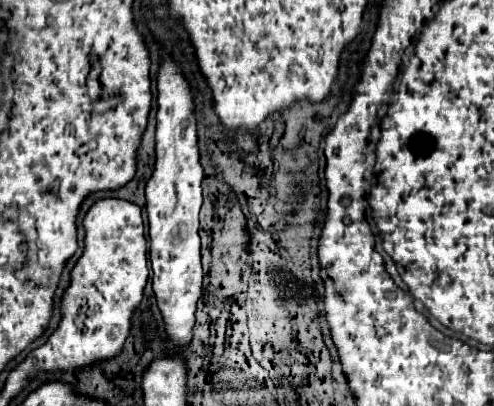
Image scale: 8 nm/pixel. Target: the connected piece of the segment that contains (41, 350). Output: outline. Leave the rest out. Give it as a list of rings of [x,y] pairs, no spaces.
[[[117,197],[99,199],[85,213],[83,227],[85,249],[61,297],[59,327],[25,359],[25,365],[35,365],[37,371],[73,371],[119,353],[131,327],[131,315],[143,297],[149,269],[141,209]]]

